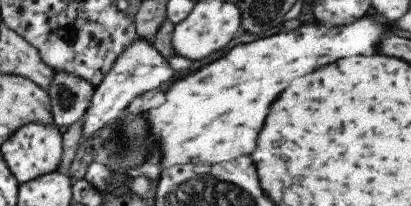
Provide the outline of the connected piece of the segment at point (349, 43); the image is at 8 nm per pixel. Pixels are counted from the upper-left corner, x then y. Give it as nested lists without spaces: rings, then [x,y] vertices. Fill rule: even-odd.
[[[360,18],[348,25],[326,27],[317,22],[300,25],[288,32],[242,43],[199,70],[175,80],[165,90],[165,102],[145,111],[149,132],[157,138],[161,169],[175,164],[225,162],[255,148],[255,136],[267,116],[267,106],[293,78],[301,78],[315,68],[323,68],[343,56],[374,55],[387,25]],[[329,28],[329,30],[327,30]]]

